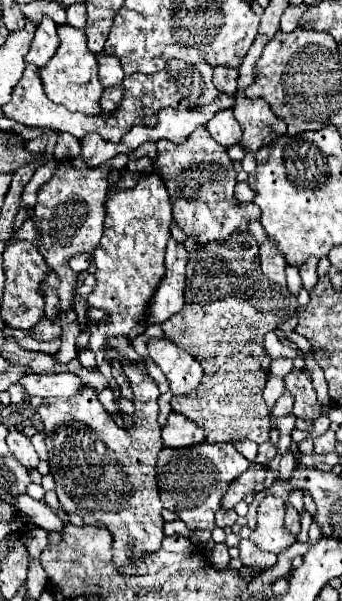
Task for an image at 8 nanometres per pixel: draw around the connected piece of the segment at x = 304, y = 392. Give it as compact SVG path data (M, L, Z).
M306 368L302 370L290 370L284 376L286 382L286 390L292 394L294 398L294 416L298 418L306 418L306 420L314 420L320 416L320 404L316 400L316 392L312 386L312 376Z

